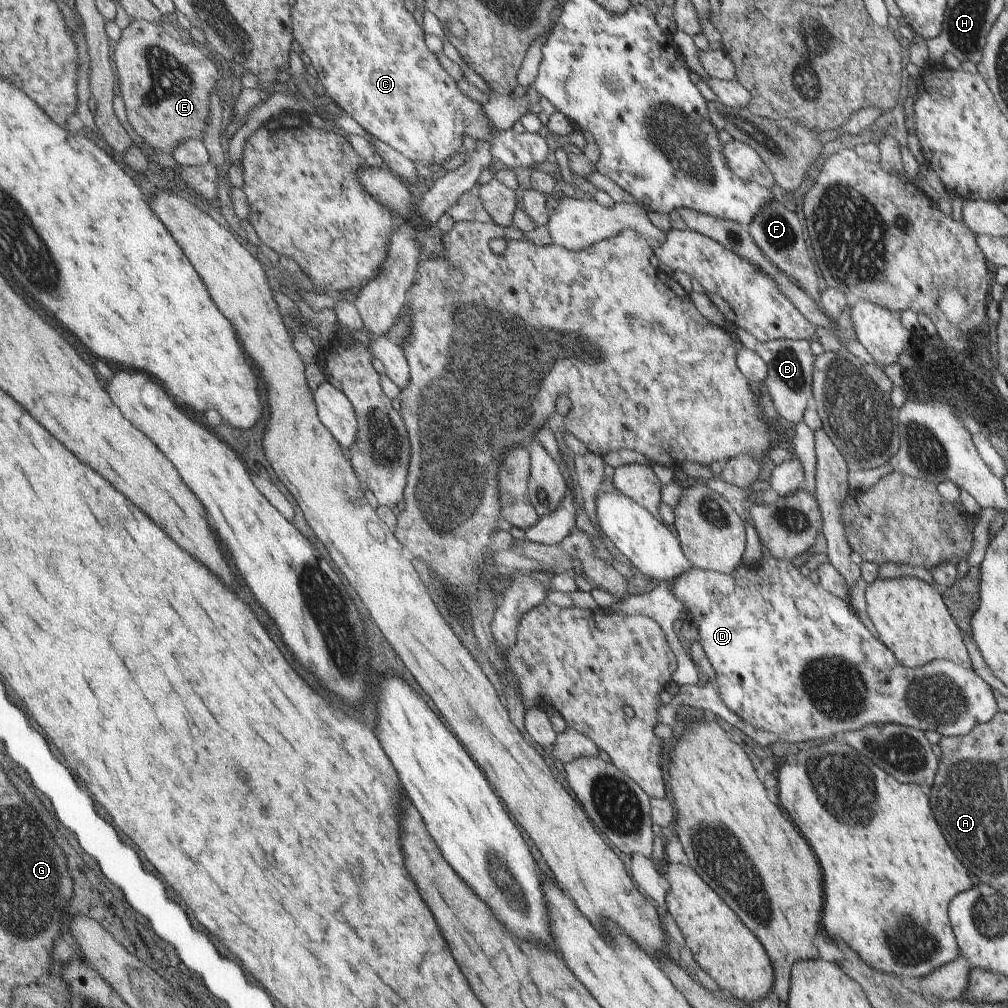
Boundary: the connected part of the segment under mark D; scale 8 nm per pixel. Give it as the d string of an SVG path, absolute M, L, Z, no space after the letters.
M762 546L761 556L754 563L741 565L735 572L722 575L715 571L702 571L697 567L689 569L685 573L672 578L668 586L672 595L684 605L687 619L695 623L698 630L698 642L709 664L715 673L715 690L723 704L734 712L743 722L747 722L757 730L765 730L769 734L775 734L779 742L791 744L807 740L827 741L831 736L840 737L846 732L859 731L866 725L894 724L925 730L932 730L942 737L954 737L966 735L973 728L991 721L997 712L993 692L988 684L985 684L977 674L971 672L971 668L962 667L949 660L937 659L929 661L923 666L912 668L905 667L896 661L895 655L880 641L874 638L867 628L857 619L855 610L844 599L840 599L832 592L825 590L820 583L813 584L808 576L801 575L799 568L793 566L790 560L775 558Z

